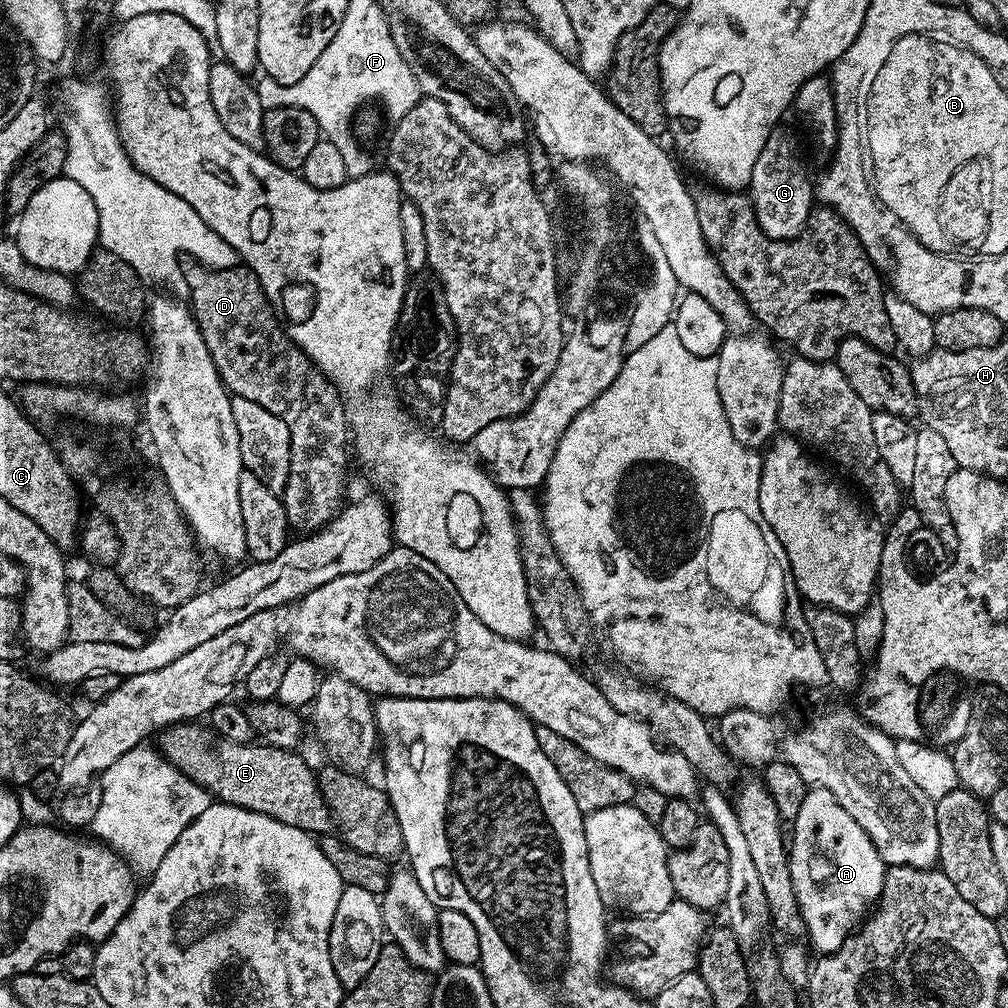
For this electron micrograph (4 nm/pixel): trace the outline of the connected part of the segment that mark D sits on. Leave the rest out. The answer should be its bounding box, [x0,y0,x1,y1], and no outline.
[182,262,350,534]

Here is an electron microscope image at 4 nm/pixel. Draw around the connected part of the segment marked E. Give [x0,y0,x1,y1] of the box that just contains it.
[159,722,334,834]

